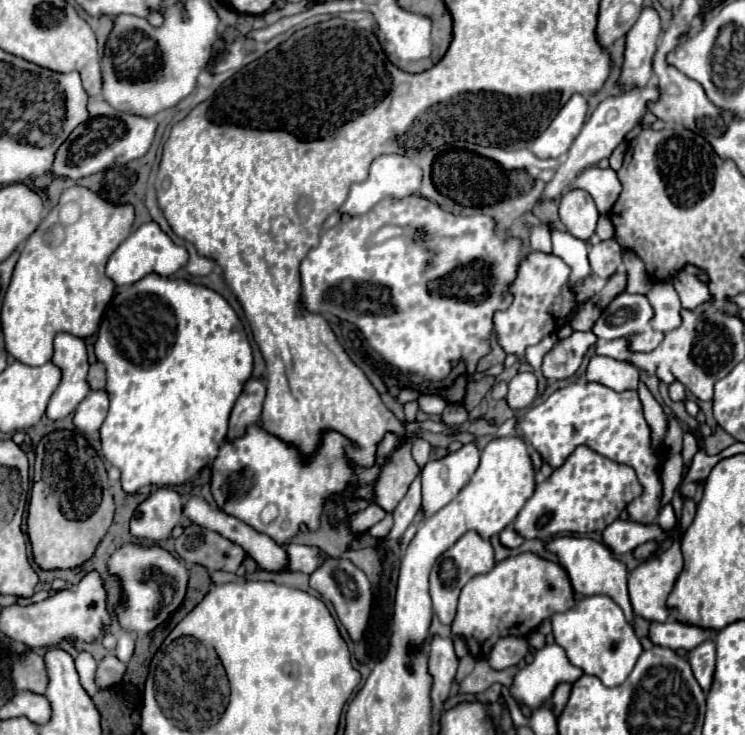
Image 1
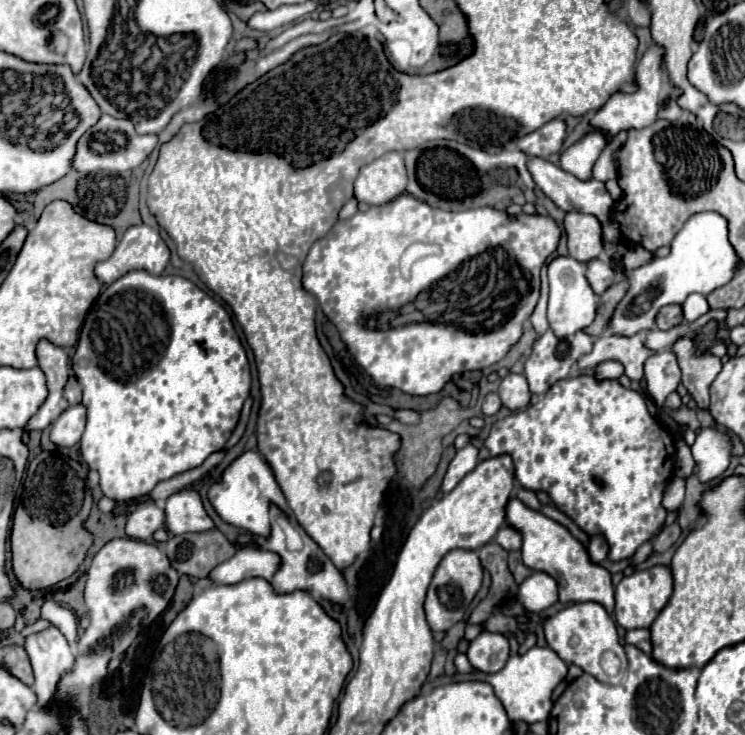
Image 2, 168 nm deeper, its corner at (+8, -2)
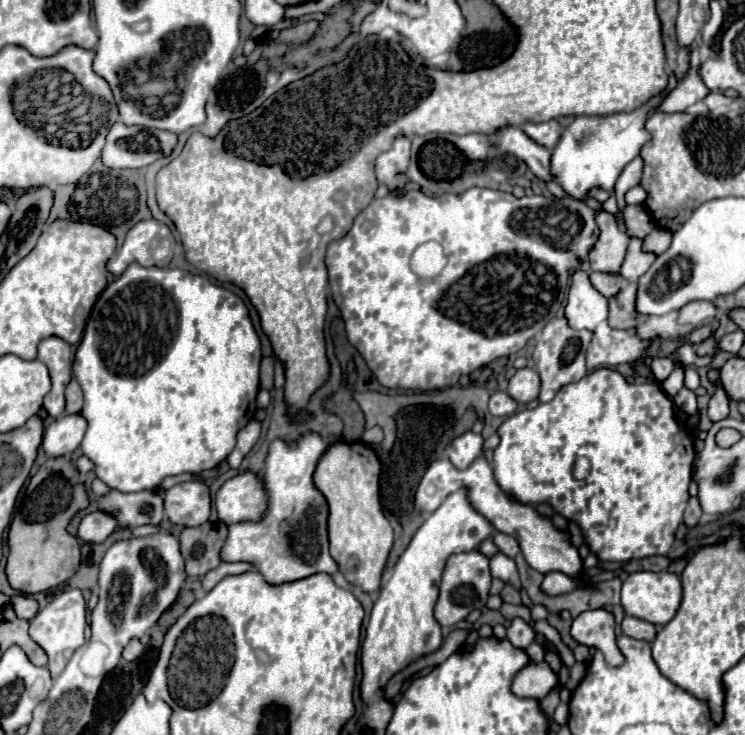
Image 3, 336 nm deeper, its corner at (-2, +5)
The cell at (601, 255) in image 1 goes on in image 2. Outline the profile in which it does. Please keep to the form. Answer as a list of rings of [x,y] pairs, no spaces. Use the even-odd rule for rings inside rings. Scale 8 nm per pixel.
[[[594,259],[594,261],[586,263],[586,271],[588,271],[586,279],[596,295],[602,295],[602,291],[606,291],[606,287],[610,287],[614,283],[612,281],[614,273],[604,259]]]

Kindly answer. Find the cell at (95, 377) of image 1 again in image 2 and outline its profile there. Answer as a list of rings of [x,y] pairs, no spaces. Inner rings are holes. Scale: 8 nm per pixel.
[[[70,375],[66,387],[64,387],[64,399],[70,403],[70,405],[78,405],[80,399],[82,399],[82,389],[80,389],[80,383],[76,381],[74,375]]]

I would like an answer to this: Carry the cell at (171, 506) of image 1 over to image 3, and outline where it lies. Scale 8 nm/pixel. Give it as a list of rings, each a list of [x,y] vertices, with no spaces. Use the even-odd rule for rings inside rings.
[[[110,490],[100,500],[100,508],[114,514],[120,526],[142,526],[142,524],[160,524],[164,518],[164,500],[156,492],[138,492],[124,494]]]

